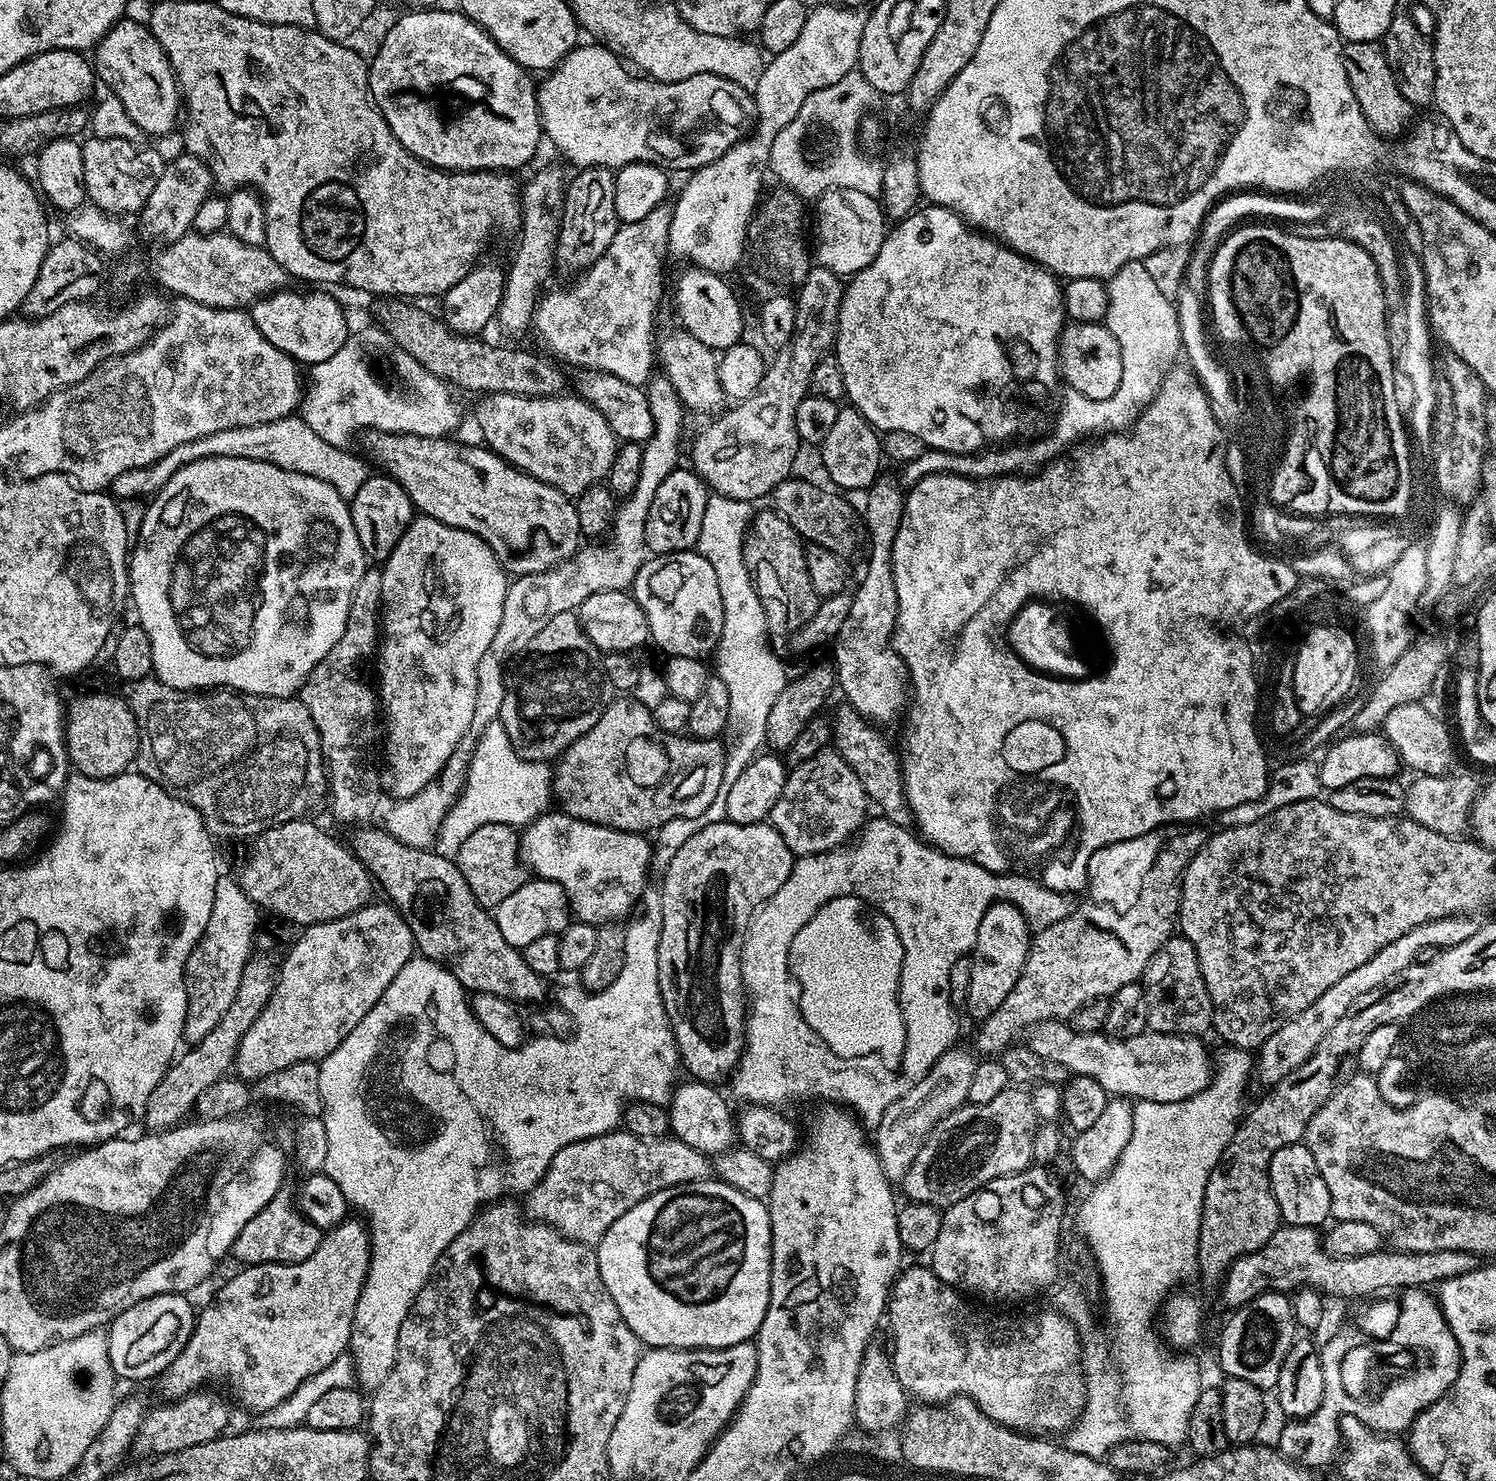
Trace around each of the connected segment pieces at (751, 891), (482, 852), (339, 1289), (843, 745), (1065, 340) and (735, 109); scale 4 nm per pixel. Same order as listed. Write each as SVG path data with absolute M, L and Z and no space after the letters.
M726 818L717 824L706 826L698 830L696 834L688 838L679 847L674 858L670 859L664 872L664 885L660 888L660 937L658 938L658 986L662 994L664 1003L664 1015L668 1017L668 1025L672 1027L672 1033L676 1039L676 1048L680 1052L680 1063L686 1069L688 1076L705 1082L720 1082L723 1078L731 1077L736 1071L736 1066L740 1062L740 1056L744 1052L744 1021L746 1019L746 993L744 991L744 979L740 973L740 951L744 945L744 935L748 933L748 925L752 922L752 917L759 905L770 899L776 891L790 878L794 857L790 846L778 834L778 830L773 828L771 823L761 822L759 824L732 824Z
M511 824L478 826L478 830L462 842L454 859L458 870L462 870L462 878L466 878L466 886L470 886L470 894L489 910L495 910L526 879L526 869L518 851L518 832Z
M349 1218L342 1221L338 1227L327 1229L320 1237L318 1250L314 1250L314 1254L310 1254L310 1258L299 1260L296 1264L249 1264L241 1267L239 1269L241 1272L234 1273L217 1290L216 1297L204 1309L199 1309L196 1324L192 1328L192 1333L186 1342L186 1346L182 1346L178 1358L174 1358L174 1362L170 1362L168 1369L159 1377L160 1392L164 1395L164 1398L174 1401L180 1396L203 1389L205 1386L216 1386L212 1384L216 1384L221 1380L240 1399L242 1407L249 1408L250 1411L257 1412L257 1414L263 1414L288 1398L302 1381L308 1379L309 1376L318 1374L326 1366L330 1366L330 1362L334 1362L339 1356L345 1355L349 1351L348 1343L352 1337L352 1323L354 1322L354 1310L358 1302L358 1294L368 1278L368 1263L372 1257L368 1229L359 1219L357 1220Z
M847 702L841 703L836 716L831 717L832 738L831 743L835 751L854 770L858 782L862 782L864 793L868 796L873 805L880 807L879 815L883 819L894 822L898 826L908 828L913 823L912 811L908 809L908 799L904 794L904 775L902 764L892 753L888 740L883 736L881 729L867 720L858 710L854 709Z
M1072 322L1060 334L1058 345L1058 372L1072 392L1082 394L1085 400L1110 398L1122 382L1122 346L1110 334L1107 324Z
M588 42L588 43L592 43L592 44L588 44L586 46L583 46L583 44L580 44L580 45L577 45L575 48L573 48L572 51L570 52L570 54L568 54L566 56L566 58L561 60L560 63L557 64L556 67L552 71L549 71L543 77L543 80L545 79L544 82L542 80L539 83L539 86L537 87L537 100L539 102L540 121L541 121L541 127L542 127L543 133L546 136L548 136L550 138L550 140L552 140L552 142L554 142L557 153L562 158L564 156L568 161L572 162L575 165L574 167L576 167L576 168L601 167L601 168L610 168L610 169L615 170L617 168L621 168L624 165L630 165L630 164L633 164L634 162L644 161L647 164L658 164L664 168L669 168L669 169L676 168L678 170L686 170L685 172L690 172L690 171L693 171L698 168L704 168L708 164L712 164L714 161L716 161L718 158L720 158L722 156L722 154L724 154L726 152L726 150L728 150L730 148L730 146L736 144L737 140L739 140L743 137L744 130L742 130L742 126L745 124L745 122L748 118L748 114L749 114L749 118L750 118L751 112L753 111L753 108L754 108L753 95L747 89L744 89L744 88L738 86L737 83L730 82L729 79L724 79L720 75L714 75L714 74L694 74L694 75L690 75L689 78L680 79L678 82L674 82L674 83L666 83L661 80L654 80L649 77L639 76L639 75L636 75L637 77L630 76L630 75L628 75L627 70L624 68L626 66L625 66L625 63L621 60L621 57L617 53L613 52L612 49L607 48L604 45L601 45L596 42Z

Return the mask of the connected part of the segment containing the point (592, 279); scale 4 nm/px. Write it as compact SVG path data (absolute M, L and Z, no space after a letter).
M667 203L659 204L646 218L639 222L626 224L617 228L614 242L606 246L606 254L598 258L579 277L577 284L569 288L556 288L553 292L545 291L539 297L535 309L534 332L548 343L548 348L556 356L561 356L570 364L578 364L578 368L593 368L606 374L614 374L614 378L622 378L623 382L647 385L654 375L654 344L652 348L652 327L656 324L656 307L664 296L664 256L668 251L668 235L672 210Z

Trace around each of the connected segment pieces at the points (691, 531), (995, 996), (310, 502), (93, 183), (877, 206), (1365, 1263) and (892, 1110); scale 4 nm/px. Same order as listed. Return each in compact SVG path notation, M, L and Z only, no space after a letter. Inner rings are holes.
M678 466L658 486L650 514L646 514L646 542L649 553L665 556L671 552L686 552L695 549L698 534L702 530L702 514L706 514L706 502L710 489L695 471Z
M1007 902L991 904L978 926L976 947L970 953L972 973L970 974L970 990L966 1011L982 1022L1002 1002L1006 1002L1006 994L1014 990L1014 982L1018 982L1020 971L1028 957L1030 947L1030 929L1028 919L1018 911L1016 905Z
M206 457L181 465L164 488L151 497L140 537L130 552L130 600L136 603L140 627L150 634L152 671L156 679L166 686L179 692L212 690L219 686L224 690L249 692L255 696L292 698L303 688L314 666L318 666L318 662L330 654L334 642L342 638L342 630L346 630L346 618L350 614L352 591L354 586L358 586L358 578L362 578L365 567L366 557L354 530L349 501L339 496L335 486L306 474L280 469L270 462L240 457Z
M92 136L88 141L82 144L82 170L84 171L84 190L87 199L101 208L104 212L109 212L112 216L128 218L128 215L139 213L140 209L150 198L150 190L162 178L166 167L165 157L160 157L152 148L136 148L137 146L131 140L122 138L98 138Z
M832 189L821 195L815 206L812 241L815 263L841 278L851 277L865 269L878 256L888 233L888 219L881 201L859 190Z
M1289 1224L1277 1228L1276 1232L1258 1250L1246 1253L1228 1267L1222 1277L1224 1300L1229 1309L1235 1310L1258 1298L1264 1292L1295 1293L1302 1288L1315 1288L1325 1297L1341 1296L1352 1300L1355 1296L1375 1297L1388 1294L1391 1288L1431 1289L1444 1280L1473 1272L1478 1266L1477 1257L1458 1250L1437 1252L1397 1252L1381 1250L1374 1254L1362 1254L1362 1258L1338 1258L1331 1256L1322 1243L1322 1236L1315 1228ZM1376 1292L1376 1293L1375 1293Z
M960 1047L949 1048L946 1054L942 1054L942 1058L938 1058L938 1062L934 1062L934 1066L930 1066L926 1078L922 1078L918 1086L911 1088L901 1100L891 1104L880 1115L875 1125L877 1128L876 1136L874 1132L874 1147L889 1182L903 1181L906 1170L910 1170L910 1162L916 1157L921 1142L928 1137L932 1127L942 1118L946 1118L946 1114L968 1103L970 1081L978 1060L971 1051L968 1053Z

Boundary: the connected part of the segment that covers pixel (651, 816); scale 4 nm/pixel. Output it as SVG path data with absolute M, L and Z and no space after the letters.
M635 698L616 699L620 700L614 701L613 704L611 701L605 707L603 714L598 718L598 722L594 722L594 726L590 726L590 730L586 730L586 734L582 734L582 738L575 740L555 761L552 774L552 794L555 803L560 803L557 804L559 811L579 820L590 822L591 824L601 824L607 828L617 828L623 832L639 832L641 834L648 834L653 830L660 829L664 823L670 822L671 819L688 819L702 814L714 801L715 795L719 792L719 787L722 786L725 745L719 739L699 740L693 739L688 734L677 734L662 730L654 722L651 708L647 708L646 705L638 703Z

